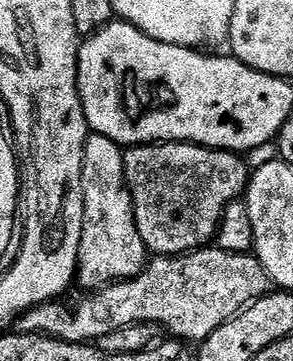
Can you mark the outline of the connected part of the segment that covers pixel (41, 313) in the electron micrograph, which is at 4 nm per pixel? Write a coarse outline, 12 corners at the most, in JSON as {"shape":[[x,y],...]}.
{"shape":[[256,257],[151,258],[24,335],[93,344],[149,324],[201,341],[271,291]]}

